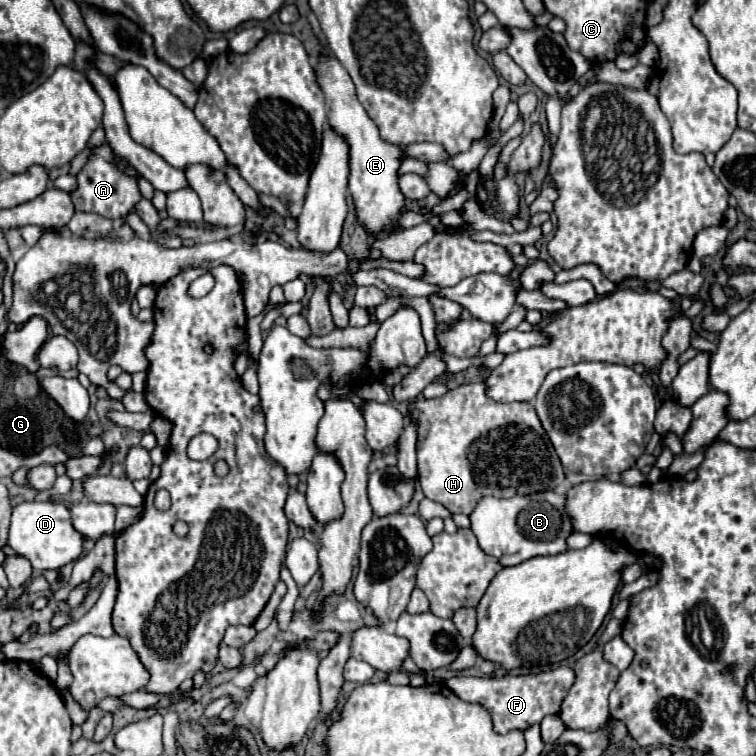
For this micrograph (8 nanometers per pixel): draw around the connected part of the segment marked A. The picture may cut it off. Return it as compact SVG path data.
M103 143L101 147L93 147L91 159L81 169L77 179L79 179L79 187L71 193L71 199L75 203L75 211L99 213L109 219L125 219L125 215L135 209L135 201L139 201L139 197L141 197L137 181L127 177L115 165L115 157L111 157L111 149L107 149L107 143Z

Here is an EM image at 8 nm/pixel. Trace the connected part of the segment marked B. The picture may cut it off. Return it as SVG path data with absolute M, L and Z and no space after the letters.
M541 491L533 495L515 495L509 499L481 497L469 515L471 531L481 549L499 557L503 567L519 565L537 555L557 555L567 551L567 537L575 531L573 521L565 511L567 495L559 491Z

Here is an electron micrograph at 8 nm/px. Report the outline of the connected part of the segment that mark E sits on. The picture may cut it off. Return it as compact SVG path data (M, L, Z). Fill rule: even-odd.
M319 53L315 65L315 81L323 91L325 103L329 107L331 129L345 139L349 145L349 189L357 205L357 217L369 233L379 233L391 225L405 207L405 197L397 185L397 169L401 165L397 145L385 143L373 119L367 115L363 105L357 101L355 85L343 65L329 53Z

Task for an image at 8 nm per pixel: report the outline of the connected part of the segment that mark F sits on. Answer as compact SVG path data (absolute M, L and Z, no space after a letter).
M557 667L551 671L543 671L537 675L505 675L501 679L485 679L485 677L451 677L447 679L447 687L467 703L483 705L491 717L497 733L507 733L511 729L525 731L533 723L541 723L543 717L555 715L567 689L573 685L575 673L569 667Z

